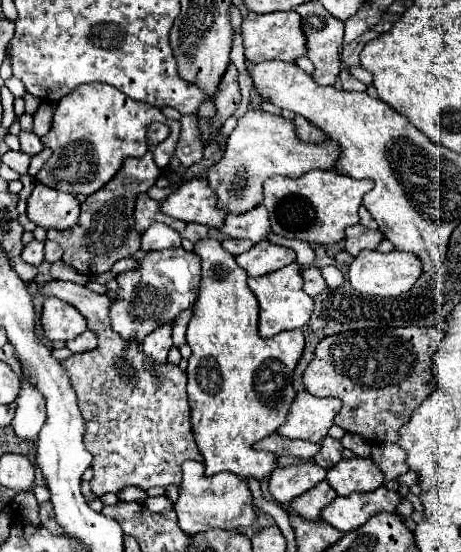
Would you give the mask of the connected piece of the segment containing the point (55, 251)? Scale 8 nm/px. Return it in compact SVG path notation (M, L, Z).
M46 240L46 248L44 248L44 260L46 262L56 262L56 260L60 260L62 258L62 248L56 244L56 242L52 242L52 240Z

